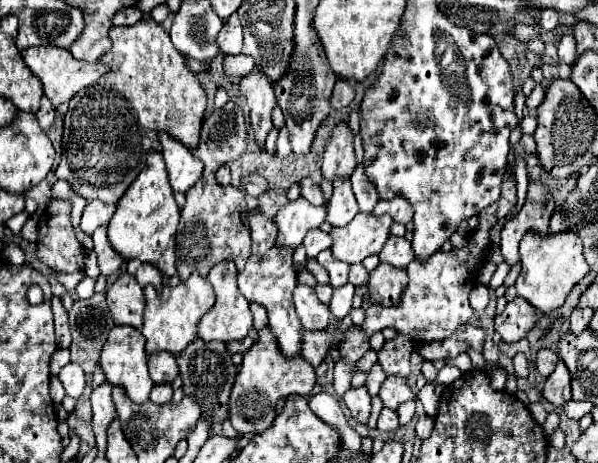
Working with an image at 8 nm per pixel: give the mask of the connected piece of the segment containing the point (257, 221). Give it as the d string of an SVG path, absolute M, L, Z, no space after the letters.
M249 212L249 228L251 228L251 238L253 238L253 252L247 260L247 266L243 272L239 272L237 284L241 294L249 302L257 302L267 308L269 316L269 328L277 338L279 350L283 352L285 358L297 358L301 356L301 342L303 342L303 326L295 314L293 306L293 288L297 286L295 270L293 270L293 252L283 250L275 244L277 238L277 226L273 220L265 218L261 212Z

